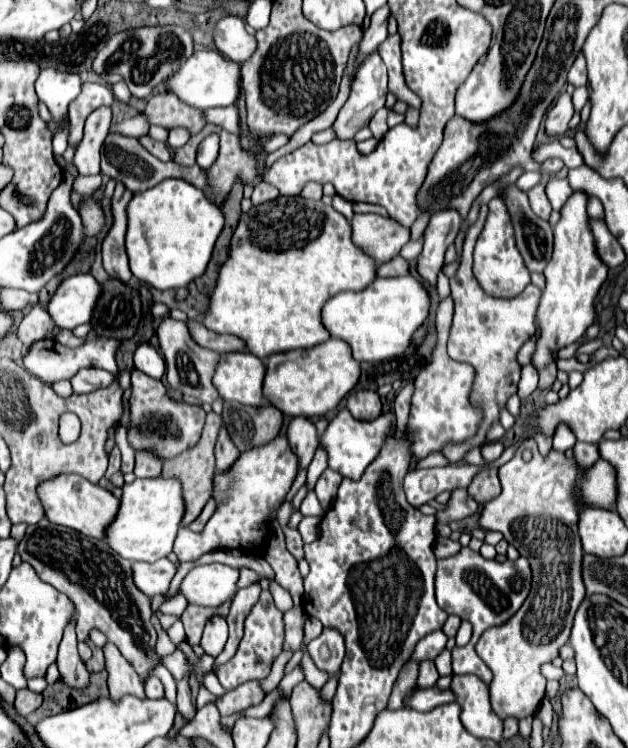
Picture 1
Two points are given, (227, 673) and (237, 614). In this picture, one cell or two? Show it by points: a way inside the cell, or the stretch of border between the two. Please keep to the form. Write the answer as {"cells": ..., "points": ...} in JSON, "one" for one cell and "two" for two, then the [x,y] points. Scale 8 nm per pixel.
{"cells":"two","points":[[213,669],[215,669],[215,666],[226,664],[235,656],[235,652],[237,652],[244,636],[245,620],[260,598]]}

